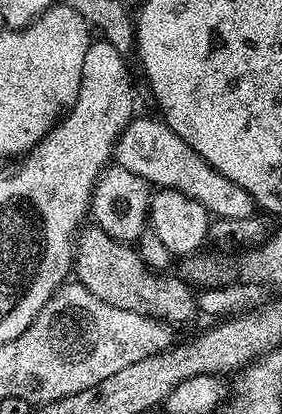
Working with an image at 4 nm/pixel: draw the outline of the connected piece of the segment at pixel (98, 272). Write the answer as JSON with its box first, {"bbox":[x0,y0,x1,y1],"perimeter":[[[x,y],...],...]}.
{"bbox":[72,228,161,317],"perimeter":[[[82,228],[75,241],[72,272],[75,277],[77,273],[76,280],[83,287],[87,287],[87,291],[91,291],[91,295],[95,295],[95,299],[103,299],[103,303],[107,303],[111,307],[123,307],[123,311],[135,311],[139,315],[155,317],[155,309],[161,303],[159,295],[157,295],[157,283],[155,283],[158,274],[145,266],[144,259],[133,250],[136,248],[132,244],[116,241],[111,235],[107,235],[107,231],[102,229],[88,228]]]}

